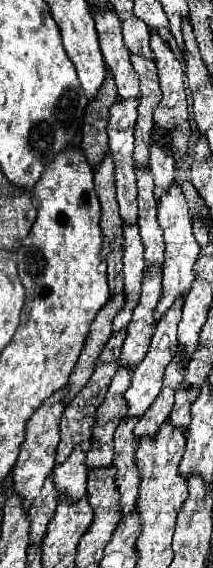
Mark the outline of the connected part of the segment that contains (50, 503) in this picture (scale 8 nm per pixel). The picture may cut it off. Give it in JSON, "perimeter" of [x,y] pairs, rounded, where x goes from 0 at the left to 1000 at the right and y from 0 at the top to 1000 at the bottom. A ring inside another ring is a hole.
{"perimeter":[[[235,836],[197,857],[188,875],[169,875],[141,893],[141,914],[150,914],[141,949],[150,949],[150,956],[188,956],[188,949],[207,945],[216,928],[225,928],[235,914],[254,910],[263,889],[272,889],[272,868],[254,861],[254,840]]]}

